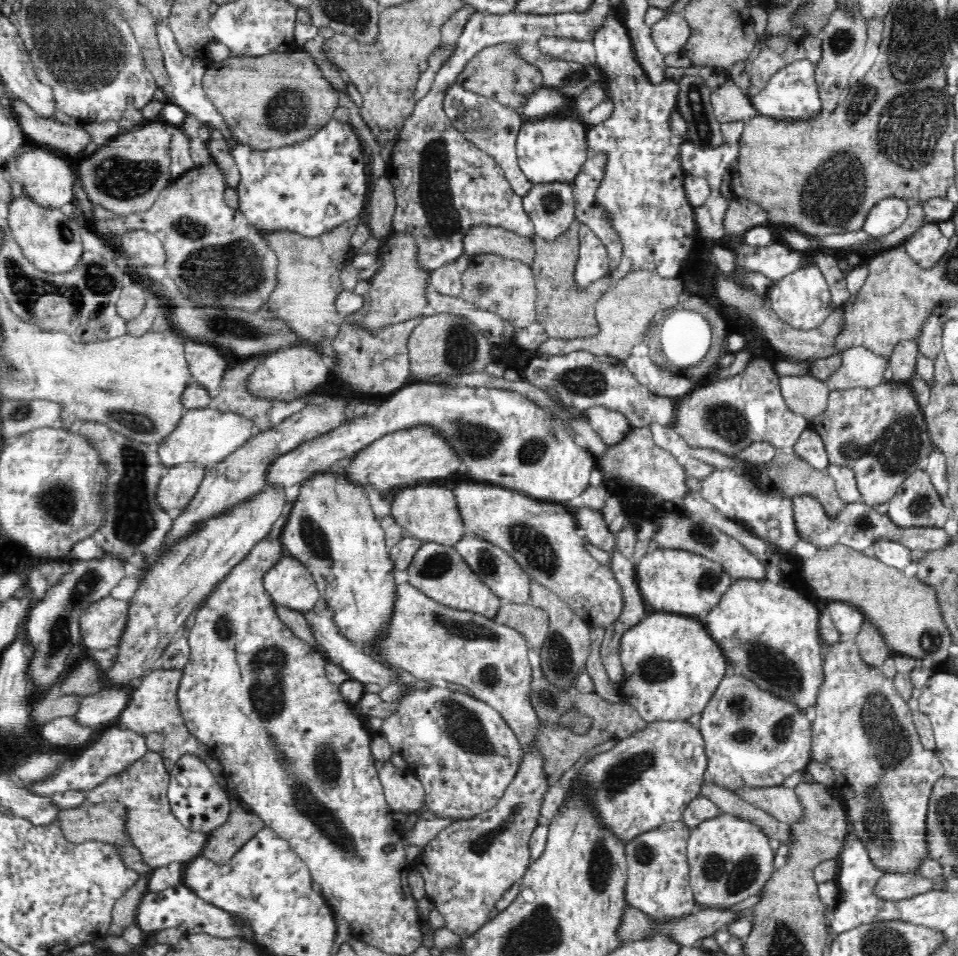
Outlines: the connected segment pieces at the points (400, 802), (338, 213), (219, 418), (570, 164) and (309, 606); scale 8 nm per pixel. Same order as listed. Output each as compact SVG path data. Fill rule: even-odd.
M391 760L378 770L378 774L386 802L399 816L418 810L425 804L425 791L415 775L405 767L395 766Z
M333 118L320 127L314 136L299 143L262 151L248 146L234 146L232 155L241 174L240 183L235 188L239 211L261 232L290 231L314 238L334 230L343 222L358 216L366 204L368 180L363 147L350 122Z
M211 406L185 410L184 420L180 427L166 436L162 443L156 444L159 448L159 460L165 465L164 468L184 464L187 461L212 468L241 448L254 434L255 428L256 422L253 418L245 417L245 414L232 413L229 410L220 410Z
M569 115L524 121L518 132L516 149L518 164L530 182L569 183L571 186L590 152L587 148L585 125Z
M290 555L265 575L264 583L275 604L301 612L312 610L321 597L311 572Z

